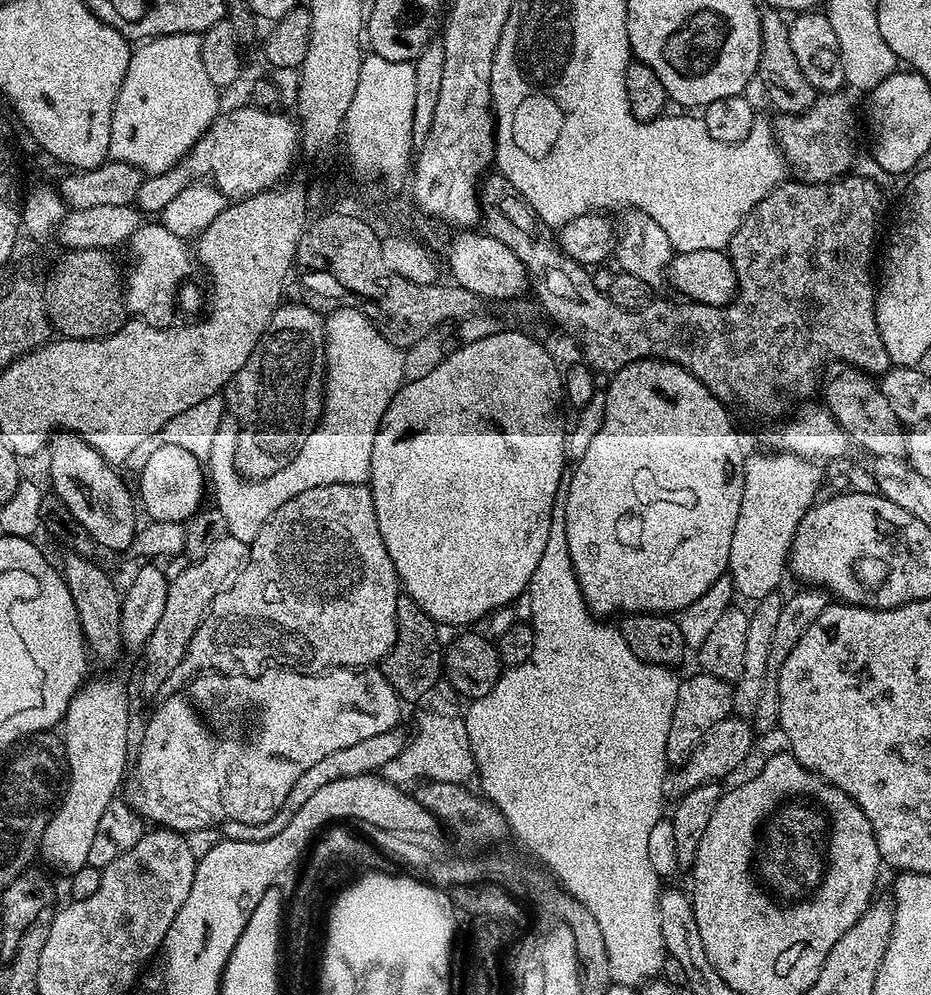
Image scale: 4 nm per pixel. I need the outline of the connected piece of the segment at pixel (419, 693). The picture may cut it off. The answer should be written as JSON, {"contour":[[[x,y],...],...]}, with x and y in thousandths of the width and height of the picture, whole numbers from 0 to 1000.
{"contour":[[[432,597],[427,601],[425,640],[423,641],[423,649],[410,664],[410,674],[419,685],[419,689],[423,689],[423,693],[430,699],[431,705],[451,704],[464,690],[464,694],[469,690],[475,679],[475,646],[473,647],[473,639],[468,634],[470,634],[468,624],[460,620],[458,613],[453,613],[453,609],[449,609],[449,605],[441,603],[437,597]]]}

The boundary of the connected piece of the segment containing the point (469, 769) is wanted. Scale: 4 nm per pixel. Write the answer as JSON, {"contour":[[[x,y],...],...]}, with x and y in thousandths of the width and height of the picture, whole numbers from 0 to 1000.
{"contour":[[[455,716],[447,724],[447,737],[441,737],[440,743],[435,747],[432,758],[420,766],[415,766],[410,774],[412,783],[421,788],[431,790],[446,789],[448,786],[488,786],[502,789],[503,783],[511,780],[511,767],[505,750],[505,738],[501,738],[497,719],[484,720],[481,716]]]}

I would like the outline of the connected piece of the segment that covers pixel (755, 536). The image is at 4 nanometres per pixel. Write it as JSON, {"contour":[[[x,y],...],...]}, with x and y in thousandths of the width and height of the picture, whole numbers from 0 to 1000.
{"contour":[[[805,455],[800,459],[797,508],[784,543],[782,579],[786,581],[792,595],[806,602],[806,605],[814,604],[837,592],[853,537],[880,502],[887,479],[882,470],[878,463],[846,455]]]}

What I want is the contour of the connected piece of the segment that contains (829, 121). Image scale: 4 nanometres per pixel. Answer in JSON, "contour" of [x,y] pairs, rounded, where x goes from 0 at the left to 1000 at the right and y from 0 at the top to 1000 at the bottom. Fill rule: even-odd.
{"contour":[[[905,91],[890,92],[888,94],[878,95],[875,105],[863,115],[842,115],[837,118],[838,122],[832,122],[831,132],[838,147],[838,152],[842,155],[845,168],[855,172],[854,180],[865,185],[885,185],[888,181],[900,181],[904,177],[910,177],[916,172],[915,164],[919,161],[919,109],[915,106],[915,101],[911,96],[907,96]]]}

